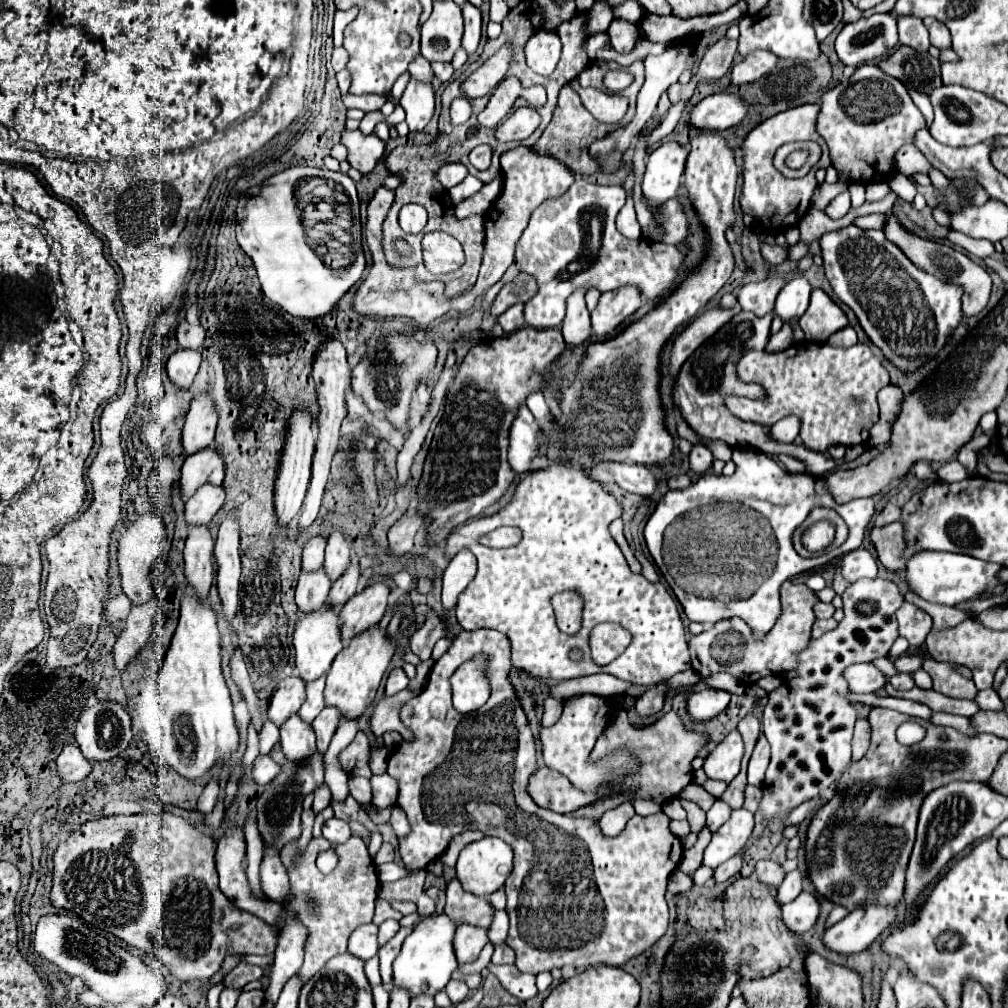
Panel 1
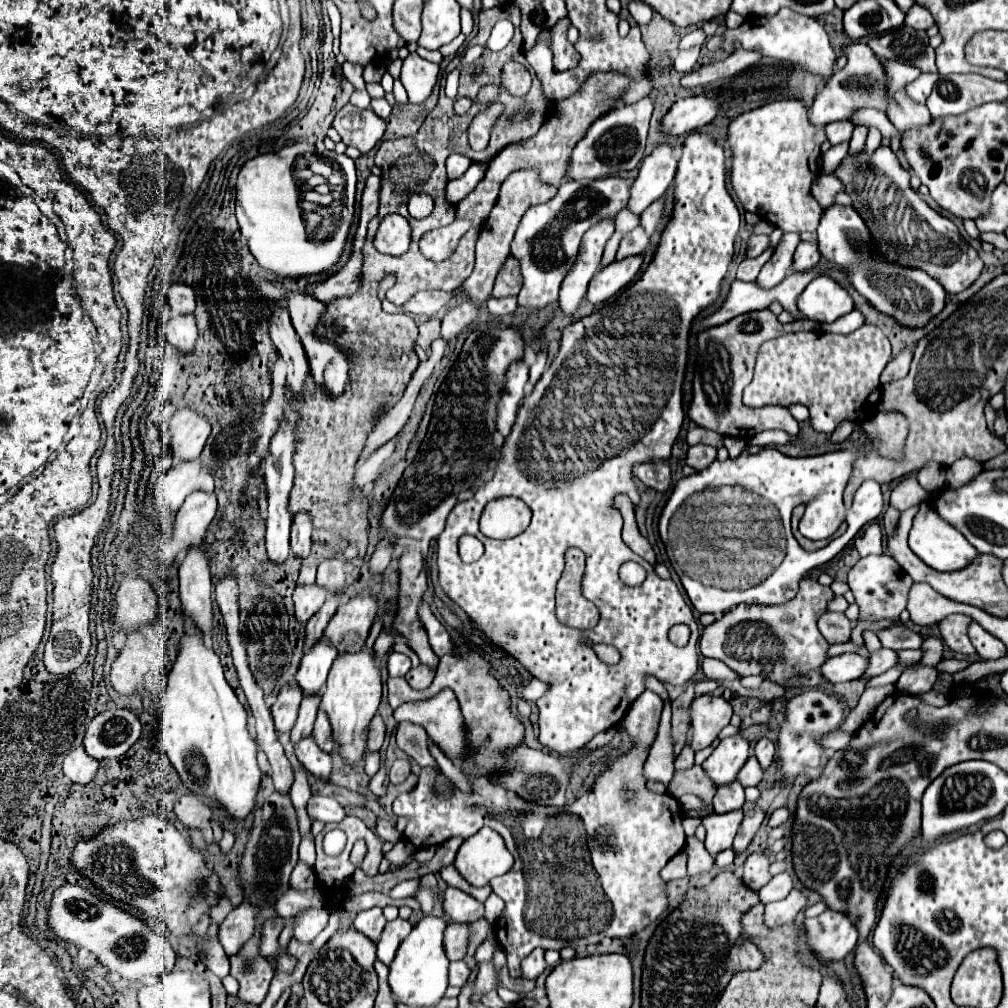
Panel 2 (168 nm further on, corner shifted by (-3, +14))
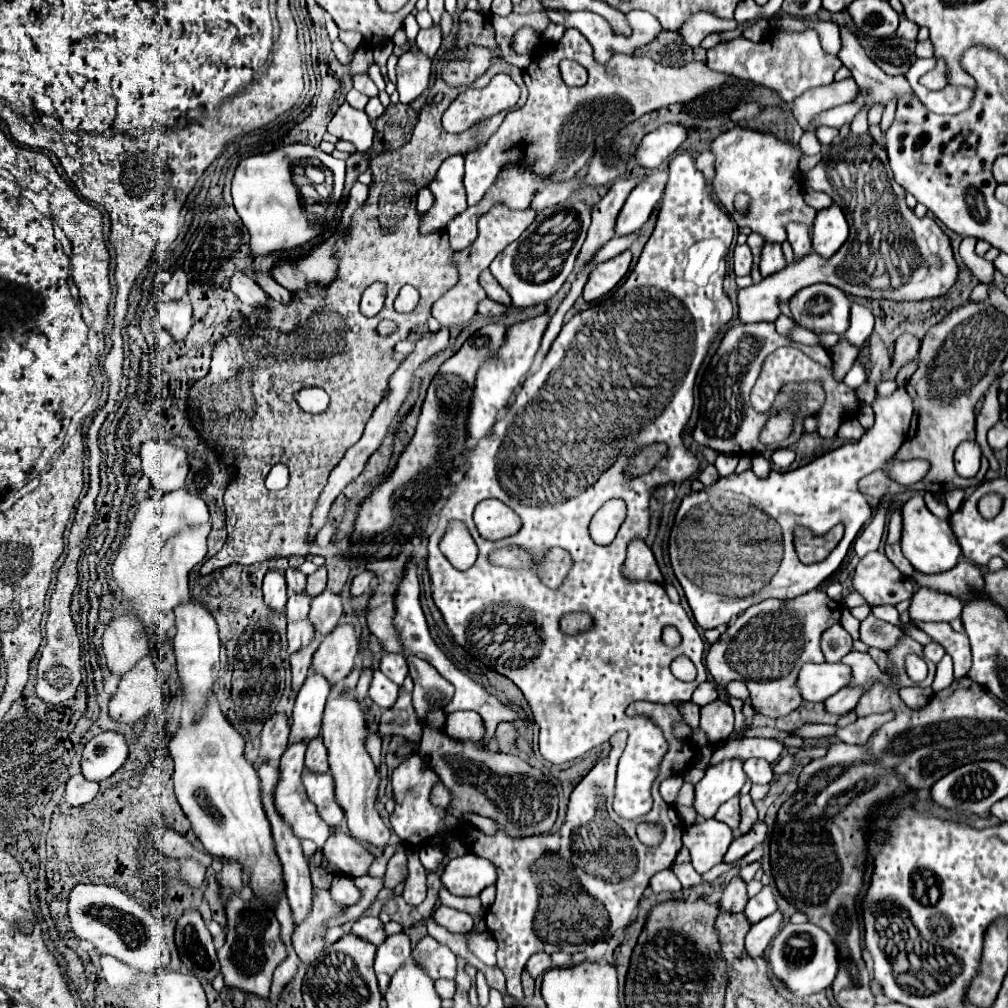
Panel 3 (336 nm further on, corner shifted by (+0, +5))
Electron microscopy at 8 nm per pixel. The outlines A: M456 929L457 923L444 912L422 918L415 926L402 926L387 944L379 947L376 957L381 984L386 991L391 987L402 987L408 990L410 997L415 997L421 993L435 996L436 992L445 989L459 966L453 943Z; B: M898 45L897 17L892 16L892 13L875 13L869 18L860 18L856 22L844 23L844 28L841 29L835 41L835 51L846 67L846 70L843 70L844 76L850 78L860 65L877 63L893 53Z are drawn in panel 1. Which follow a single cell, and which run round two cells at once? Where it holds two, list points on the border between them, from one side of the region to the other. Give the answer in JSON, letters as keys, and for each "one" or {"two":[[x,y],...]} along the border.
{"A":{"two":[[413,926],[403,940],[400,950],[393,960],[393,986]]},"B":"one"}

